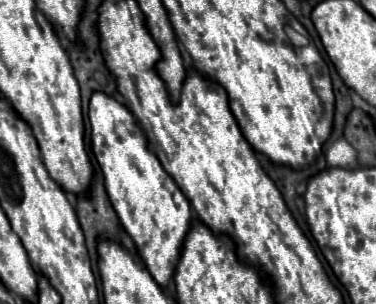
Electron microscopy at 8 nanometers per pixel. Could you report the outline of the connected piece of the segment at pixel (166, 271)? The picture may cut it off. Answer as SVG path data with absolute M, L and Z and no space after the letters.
M94 91L88 105L88 119L92 129L92 153L102 169L110 203L122 227L134 239L146 269L166 287L174 273L174 263L178 263L178 247L182 247L182 239L192 223L190 201L164 171L156 153L148 149L142 129L122 103L102 91Z

